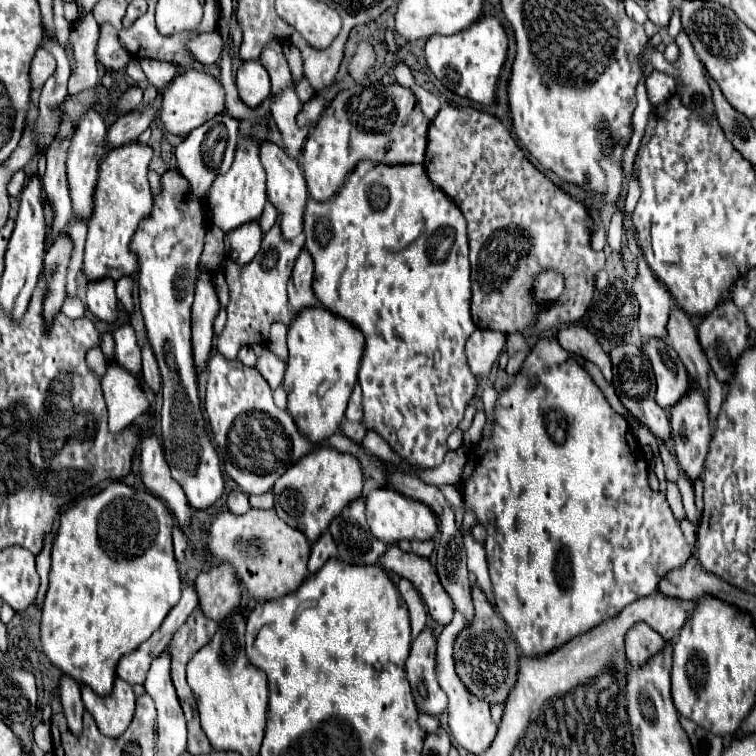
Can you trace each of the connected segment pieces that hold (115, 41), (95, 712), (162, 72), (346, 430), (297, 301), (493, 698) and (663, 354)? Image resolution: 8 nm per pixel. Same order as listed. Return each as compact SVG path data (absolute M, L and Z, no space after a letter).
M101 25L97 59L107 69L125 69L125 65L131 61L131 53L119 43L119 35L113 25Z
M117 677L113 693L107 697L99 697L87 685L81 685L81 693L85 707L95 717L97 727L103 735L117 737L129 727L135 709L135 693L127 681Z
M139 59L139 65L141 65L143 73L147 75L149 83L153 87L157 87L159 91L163 91L163 87L169 85L171 79L177 73L177 65L165 63L165 61L157 61L157 59Z
M345 421L342 428L342 434L356 443L360 443L366 433L367 430L361 424L355 422Z
M303 249L301 255L297 257L297 261L295 261L295 269L291 273L291 283L287 285L289 307L291 307L293 313L319 305L317 297L313 295L311 283L313 283L313 259Z
M473 587L473 605L475 615L469 625L463 627L459 639L455 641L455 669L461 683L479 699L487 701L489 705L505 703L509 691L517 683L519 673L519 647L515 645L515 637L511 635L509 627L503 619L495 613L489 605L485 593L479 587Z
M651 339L645 343L645 355L655 371L657 393L655 401L663 409L671 409L691 389L691 379L679 355L673 355L671 345L665 339Z

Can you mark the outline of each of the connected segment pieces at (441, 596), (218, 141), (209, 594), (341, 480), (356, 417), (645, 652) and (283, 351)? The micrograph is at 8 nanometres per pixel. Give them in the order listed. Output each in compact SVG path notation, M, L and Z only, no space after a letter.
M391 545L381 559L381 567L385 571L399 573L399 577L409 579L415 589L421 593L429 615L439 623L447 625L453 619L453 603L443 585L439 583L437 571L429 559L423 559L415 553L405 553L397 545Z
M217 115L209 123L191 131L187 135L187 139L175 149L177 167L189 179L193 197L207 201L207 195L209 195L209 189L211 189L211 183L215 181L215 177L223 175L231 167L233 153L235 153L235 147L237 147L237 127L239 127L239 123L233 117Z
M215 563L209 571L201 571L195 585L201 609L209 619L225 619L241 603L243 589L231 563Z
M315 447L311 449L295 467L289 467L273 487L275 511L287 525L303 531L303 535L315 543L319 535L329 527L331 519L339 511L363 495L363 469L361 463L333 447Z
M359 385L353 387L353 393L351 393L351 399L349 399L349 405L347 405L347 413L345 413L345 417L347 417L349 421L361 421L361 417L363 417Z
M637 623L625 637L627 657L631 663L635 663L635 667L643 667L643 663L647 663L651 655L663 651L665 645L667 641L657 631L653 631L647 623Z
M273 323L269 331L269 347L281 359L287 359L287 325Z

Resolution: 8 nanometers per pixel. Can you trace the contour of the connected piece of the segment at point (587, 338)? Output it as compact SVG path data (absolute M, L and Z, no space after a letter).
M569 325L569 327L563 327L559 333L557 333L557 341L561 343L561 347L569 353L575 353L591 363L595 363L603 377L607 381L613 379L613 369L611 369L611 359L609 355L601 349L599 341L585 329L585 327L579 327L579 325Z

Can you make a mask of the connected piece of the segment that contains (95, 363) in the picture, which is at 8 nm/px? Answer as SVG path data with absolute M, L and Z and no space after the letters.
M100 347L89 349L89 351L86 353L86 361L89 367L97 374L100 379L105 375L105 357Z

